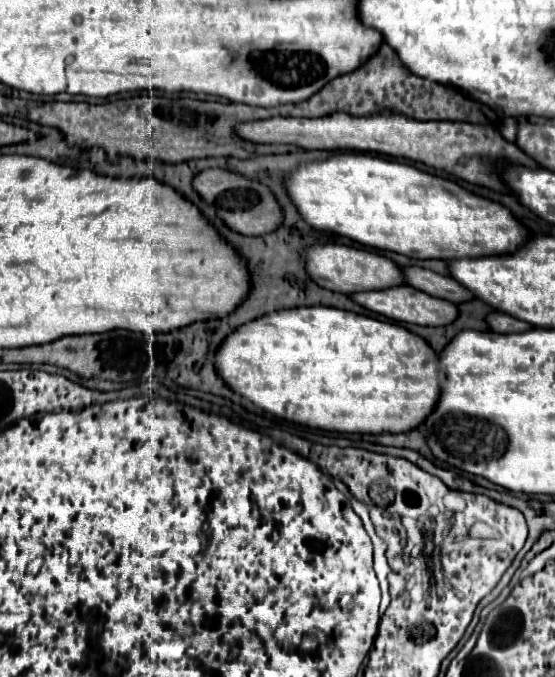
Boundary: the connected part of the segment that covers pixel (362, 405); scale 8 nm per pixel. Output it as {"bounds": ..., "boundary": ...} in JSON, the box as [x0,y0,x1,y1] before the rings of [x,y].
{"bounds":[214,306,442,434],"boundary":[[[300,306],[300,308],[290,308],[290,310],[282,308],[282,310],[274,310],[270,314],[264,314],[262,318],[256,318],[252,322],[238,326],[222,340],[222,344],[214,352],[214,370],[220,378],[224,378],[224,384],[232,392],[250,400],[254,406],[262,408],[264,412],[270,412],[278,418],[284,418],[284,420],[290,420],[296,424],[304,424],[310,428],[330,430],[330,432],[358,432],[358,434],[382,434],[382,432],[400,434],[400,432],[408,432],[408,430],[420,426],[420,422],[424,422],[428,410],[432,410],[432,402],[436,402],[436,394],[440,392],[440,382],[442,382],[440,364],[436,364],[436,354],[426,344],[424,338],[412,334],[410,330],[406,330],[402,326],[390,324],[390,322],[382,322],[382,320],[376,320],[370,316],[362,316],[362,314],[354,314],[354,312],[346,312],[346,310],[338,310],[338,308],[326,308],[326,306]]]}

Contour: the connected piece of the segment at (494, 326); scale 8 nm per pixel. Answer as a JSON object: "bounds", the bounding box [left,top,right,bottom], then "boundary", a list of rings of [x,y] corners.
{"bounds":[486,312,532,332],"boundary":[[[490,312],[486,316],[486,322],[490,326],[490,330],[496,330],[496,332],[524,332],[524,330],[530,330],[532,326],[528,322],[522,322],[522,320],[516,320],[508,314],[502,314],[502,312]]]}

